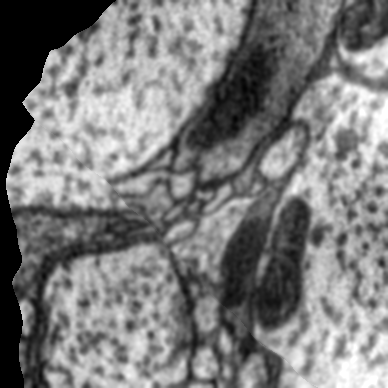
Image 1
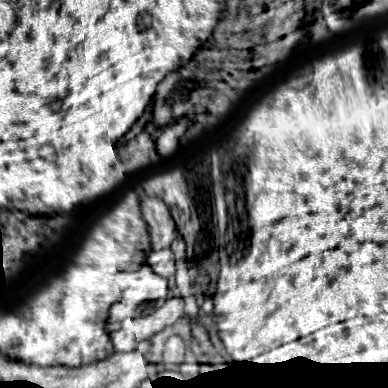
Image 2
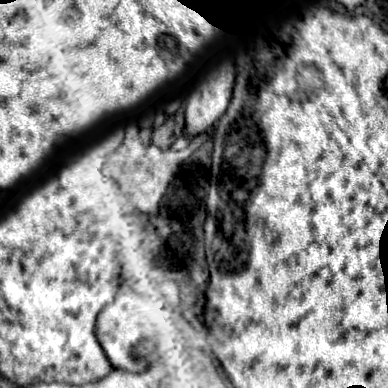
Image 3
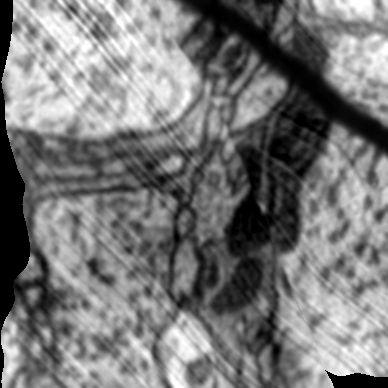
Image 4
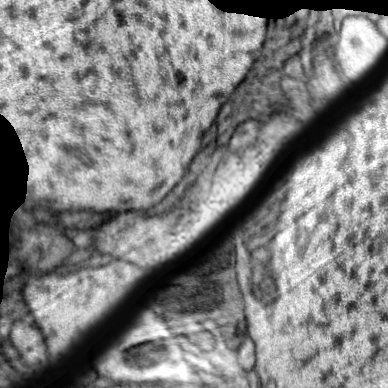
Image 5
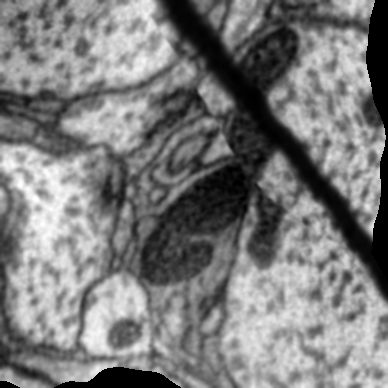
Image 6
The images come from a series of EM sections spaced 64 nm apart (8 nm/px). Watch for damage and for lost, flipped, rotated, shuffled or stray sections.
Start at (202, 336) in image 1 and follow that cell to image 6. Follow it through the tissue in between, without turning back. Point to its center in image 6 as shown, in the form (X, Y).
(124, 229)

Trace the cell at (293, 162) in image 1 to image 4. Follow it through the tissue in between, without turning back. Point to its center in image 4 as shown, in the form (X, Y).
(266, 89)

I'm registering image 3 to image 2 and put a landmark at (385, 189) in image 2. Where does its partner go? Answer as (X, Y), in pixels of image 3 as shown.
(384, 196)

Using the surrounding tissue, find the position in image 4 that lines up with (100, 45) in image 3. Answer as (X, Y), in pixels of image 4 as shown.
(146, 2)

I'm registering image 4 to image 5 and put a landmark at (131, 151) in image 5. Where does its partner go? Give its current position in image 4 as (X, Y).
(148, 65)

